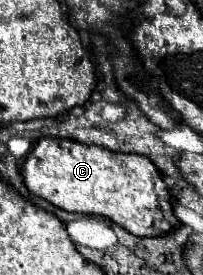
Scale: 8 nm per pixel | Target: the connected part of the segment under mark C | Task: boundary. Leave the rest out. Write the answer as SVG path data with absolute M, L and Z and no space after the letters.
M43 137L23 161L23 177L31 193L53 205L73 213L111 219L135 235L165 235L181 225L173 213L167 183L145 155L115 153L99 145Z

